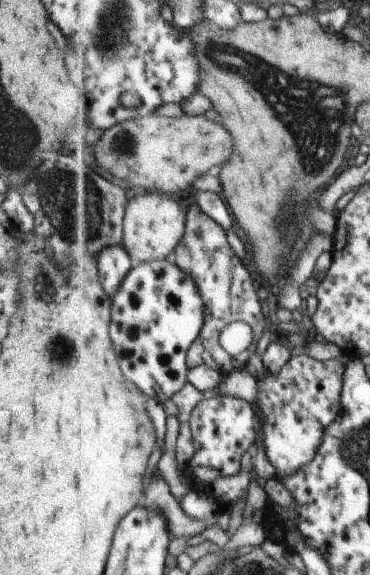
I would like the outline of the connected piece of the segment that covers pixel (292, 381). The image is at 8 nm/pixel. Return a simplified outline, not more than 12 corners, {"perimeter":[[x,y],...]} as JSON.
{"perimeter":[[296,351],[258,381],[261,442],[279,480],[342,416],[346,368]]}

